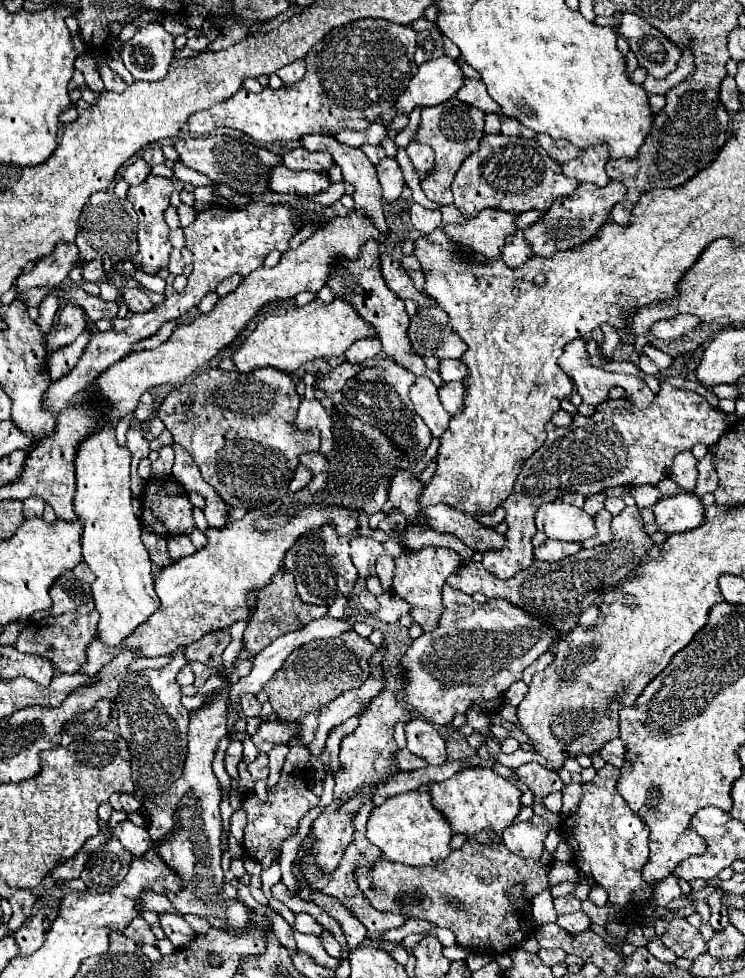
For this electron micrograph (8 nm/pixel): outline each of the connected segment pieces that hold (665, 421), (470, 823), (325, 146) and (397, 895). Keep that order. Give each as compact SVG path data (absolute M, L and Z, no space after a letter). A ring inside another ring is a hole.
M662 382L662 390L656 394L654 402L650 404L650 408L638 410L634 404L630 404L628 400L606 400L596 408L596 414L592 416L580 416L574 414L572 424L566 428L558 428L552 422L546 424L546 432L548 438L542 444L542 448L538 448L522 466L522 472L518 474L516 482L514 482L514 490L512 494L504 500L504 510L506 510L506 524L508 524L508 532L506 532L506 544L500 552L486 552L482 558L484 568L494 574L496 578L512 578L516 572L526 570L532 562L532 542L530 538L536 534L536 526L534 526L534 514L538 510L540 504L544 502L552 502L560 496L564 496L566 492L578 492L582 496L592 496L596 492L602 492L606 488L612 486L640 486L640 484L658 484L662 478L668 476L672 460L676 454L684 452L684 450L692 450L694 444L714 444L716 438L720 434L724 434L728 430L726 424L726 414L714 410L706 398L700 398L696 392L692 390L682 390L676 388L668 382Z
M466 768L444 782L430 784L430 796L436 810L440 810L450 824L452 834L472 836L480 830L494 830L502 834L520 812L522 792L490 768Z
M306 134L306 138L300 138L300 146L310 150L310 152L328 152L332 158L334 158L334 164L342 168L342 176L346 182L350 182L356 192L354 192L354 202L360 210L366 210L366 214L370 216L370 220L382 230L386 232L388 226L386 226L386 214L384 214L384 202L382 202L382 188L380 188L380 182L378 182L378 176L376 176L376 168L374 164L366 158L366 154L358 148L350 148L346 144L340 144L338 140L334 140L332 136L326 136L326 134Z
M470 838L460 850L452 852L436 866L412 868L390 860L378 860L372 868L360 866L356 878L360 890L376 910L448 928L456 936L456 946L476 954L498 956L520 948L534 932L532 924L524 918L524 912L532 898L550 886L550 868L552 862L542 864L540 860L512 854L504 844L488 846ZM518 884L524 884L524 906L508 898L510 888Z

